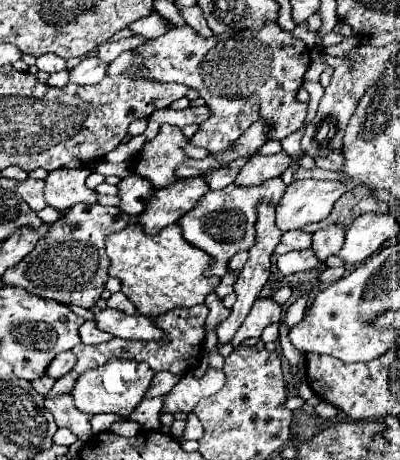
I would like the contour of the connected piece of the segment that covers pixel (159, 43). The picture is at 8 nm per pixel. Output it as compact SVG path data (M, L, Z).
M167 21L165 35L135 47L135 53L141 57L141 63L137 67L129 67L127 71L123 71L125 75L151 79L159 83L183 83L189 89L197 89L199 95L205 99L211 115L203 121L203 125L199 125L199 131L189 139L189 143L193 143L195 147L205 147L209 153L229 149L255 119L267 119L273 123L273 129L269 133L271 139L285 139L287 135L299 131L305 121L307 103L297 101L297 89L303 85L303 75L311 65L309 49L301 39L295 39L289 31L283 31L279 23L265 23L259 31L247 29L203 39L201 35L195 35L191 27L173 25L171 21Z

